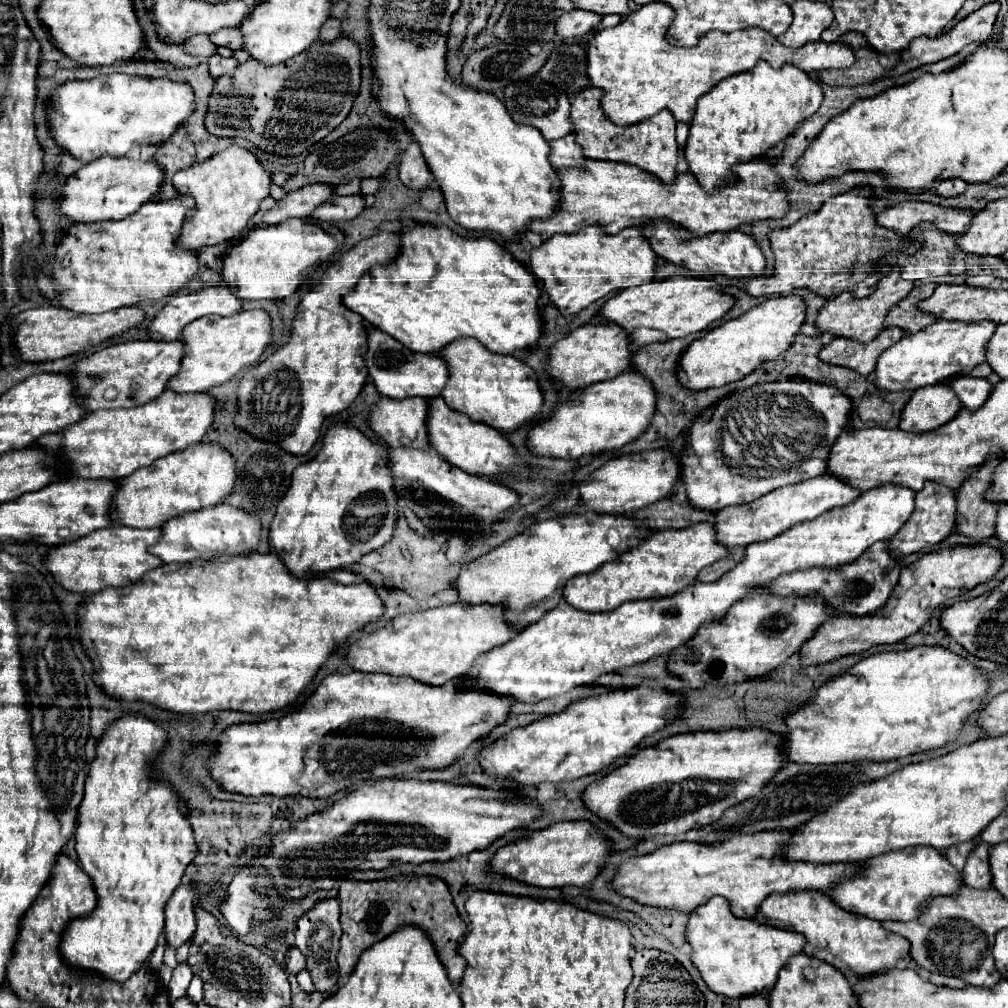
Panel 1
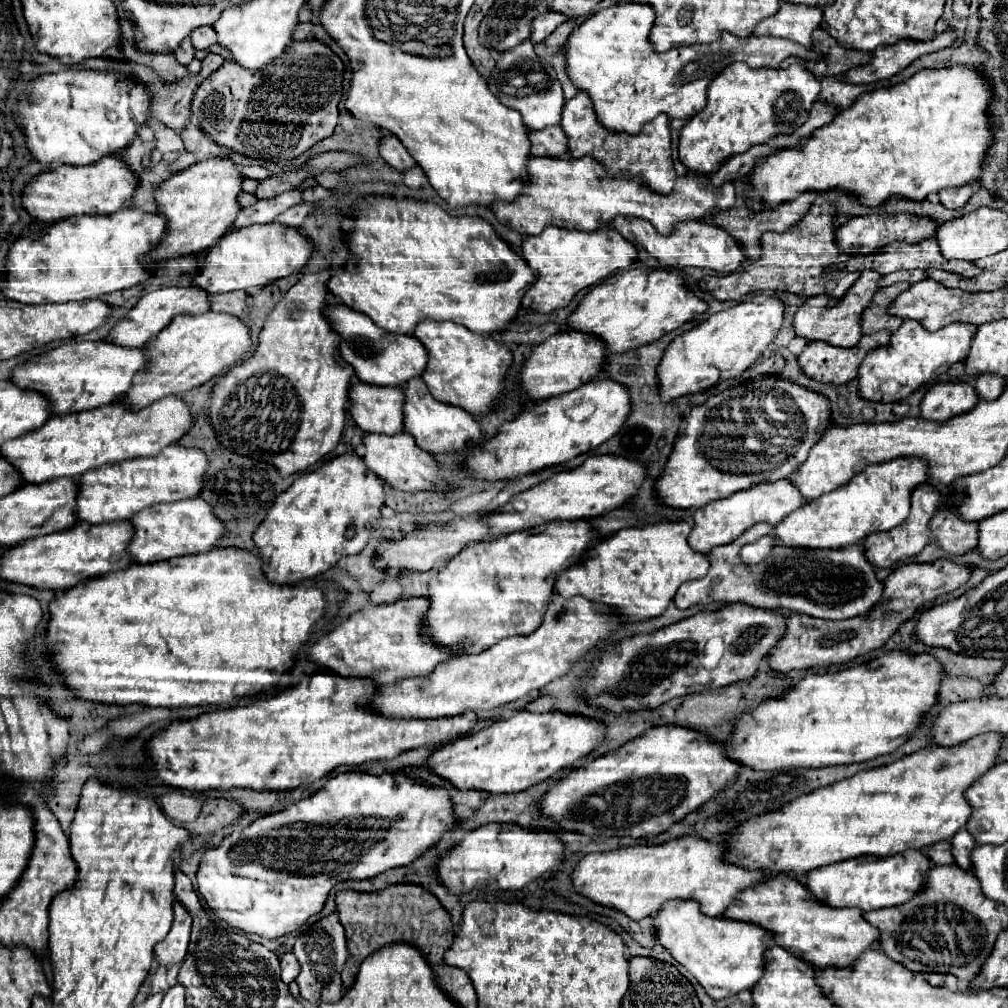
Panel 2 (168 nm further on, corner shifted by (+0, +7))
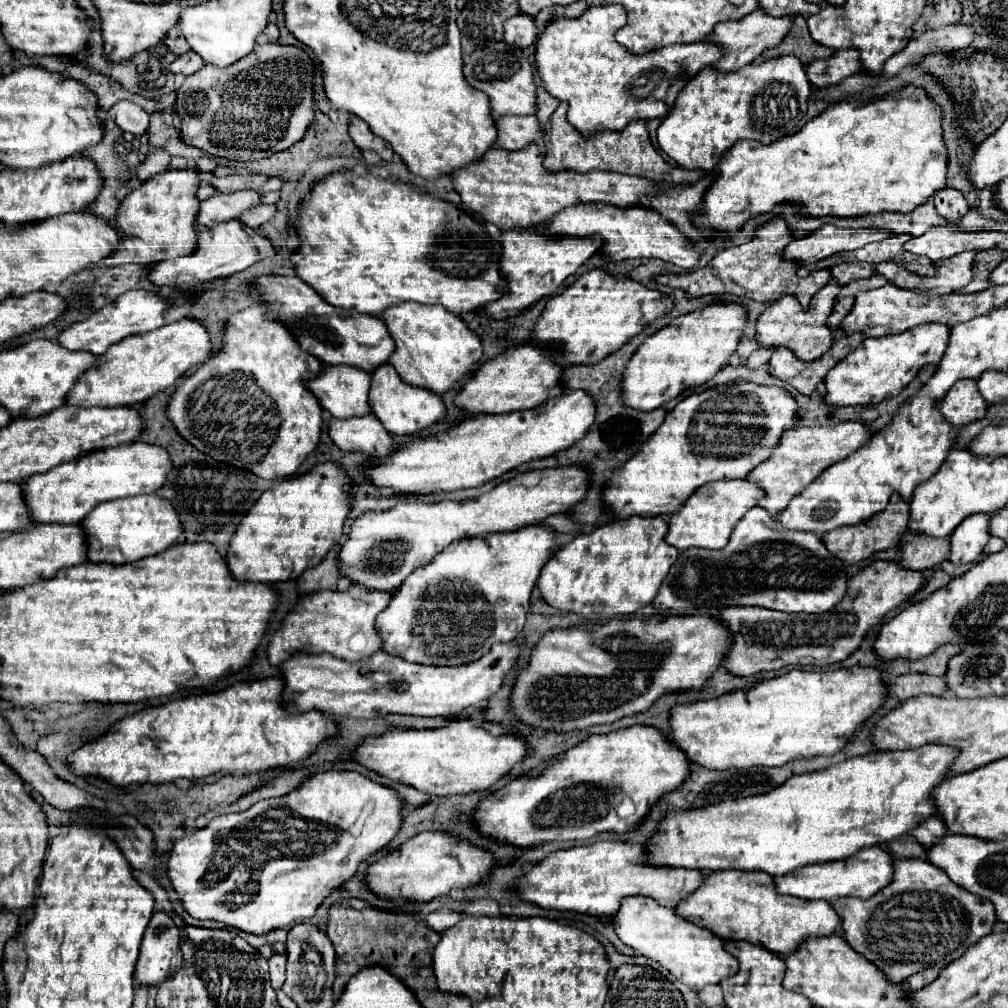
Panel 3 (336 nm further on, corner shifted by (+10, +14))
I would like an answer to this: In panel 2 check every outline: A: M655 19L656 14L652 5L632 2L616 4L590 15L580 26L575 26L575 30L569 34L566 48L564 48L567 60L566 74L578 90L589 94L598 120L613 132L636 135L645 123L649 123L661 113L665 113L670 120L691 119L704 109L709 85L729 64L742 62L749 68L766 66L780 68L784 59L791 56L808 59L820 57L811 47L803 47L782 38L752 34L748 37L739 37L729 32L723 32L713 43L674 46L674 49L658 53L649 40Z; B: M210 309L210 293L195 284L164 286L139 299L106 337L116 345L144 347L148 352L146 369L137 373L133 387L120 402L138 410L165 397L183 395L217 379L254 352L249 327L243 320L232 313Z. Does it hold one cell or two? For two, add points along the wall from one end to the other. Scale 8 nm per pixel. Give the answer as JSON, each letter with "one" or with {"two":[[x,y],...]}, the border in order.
{"A":"one","B":{"two":[[210,310],[177,315],[144,346]]}}

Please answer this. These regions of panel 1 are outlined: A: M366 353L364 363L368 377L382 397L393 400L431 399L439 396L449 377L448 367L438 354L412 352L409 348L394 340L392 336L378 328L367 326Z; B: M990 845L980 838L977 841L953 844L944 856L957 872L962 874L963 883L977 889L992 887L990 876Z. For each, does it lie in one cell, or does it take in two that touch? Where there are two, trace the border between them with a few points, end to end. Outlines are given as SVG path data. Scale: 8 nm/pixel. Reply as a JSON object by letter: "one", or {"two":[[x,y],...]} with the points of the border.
{"A":"one","B":{"two":[[976,841],[966,857],[962,874]]}}

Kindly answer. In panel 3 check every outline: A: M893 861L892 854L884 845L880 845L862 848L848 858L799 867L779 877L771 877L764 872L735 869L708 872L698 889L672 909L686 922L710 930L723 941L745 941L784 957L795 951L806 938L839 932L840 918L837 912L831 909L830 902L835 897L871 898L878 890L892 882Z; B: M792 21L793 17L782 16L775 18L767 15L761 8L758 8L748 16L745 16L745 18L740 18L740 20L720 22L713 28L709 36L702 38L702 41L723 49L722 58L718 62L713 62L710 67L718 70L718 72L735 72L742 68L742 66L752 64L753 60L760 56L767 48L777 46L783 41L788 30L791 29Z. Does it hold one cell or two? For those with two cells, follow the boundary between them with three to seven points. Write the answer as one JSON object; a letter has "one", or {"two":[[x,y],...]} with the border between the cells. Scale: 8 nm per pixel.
{"A":{"two":[[773,877],[774,889],[779,893],[794,895],[803,899],[823,899],[829,903]]},"B":"one"}

